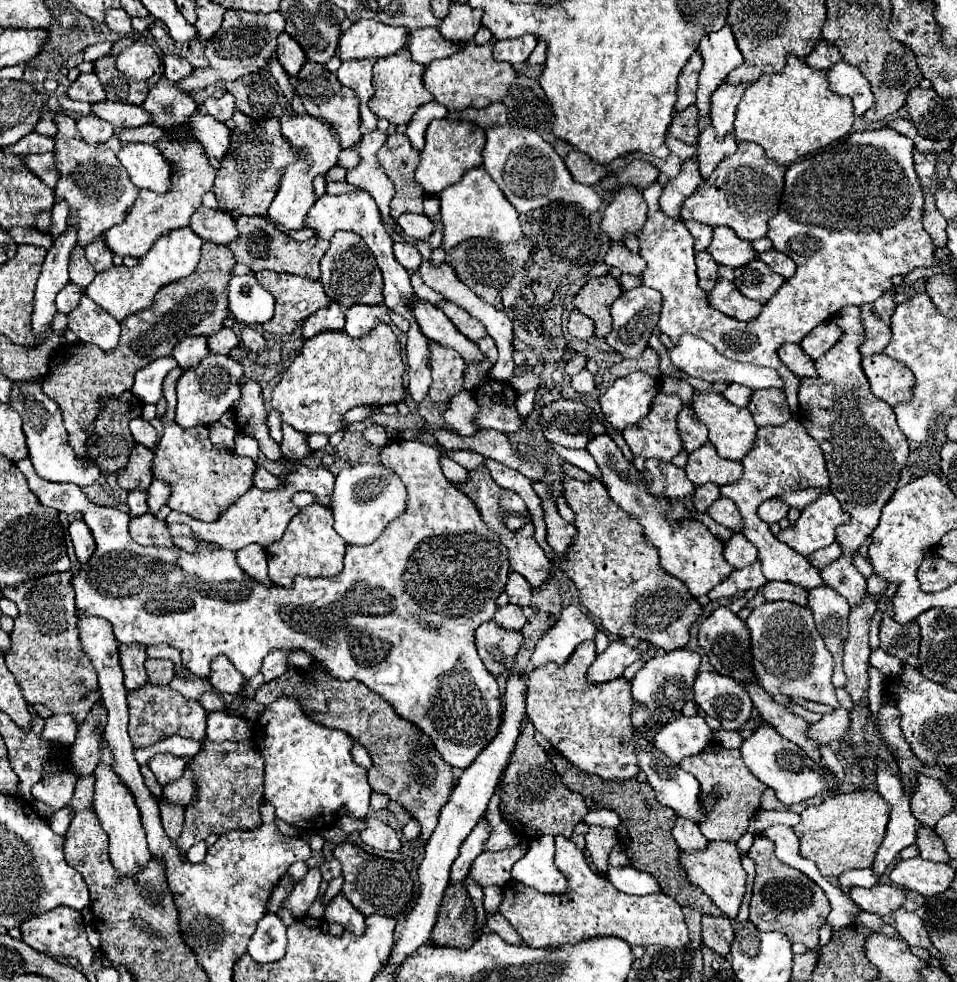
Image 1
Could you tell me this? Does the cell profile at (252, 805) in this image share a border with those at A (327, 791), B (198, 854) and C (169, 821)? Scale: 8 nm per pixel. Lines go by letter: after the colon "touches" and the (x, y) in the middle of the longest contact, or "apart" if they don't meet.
A: touches (263, 765)
B: touches (192, 845)
C: touches (182, 825)

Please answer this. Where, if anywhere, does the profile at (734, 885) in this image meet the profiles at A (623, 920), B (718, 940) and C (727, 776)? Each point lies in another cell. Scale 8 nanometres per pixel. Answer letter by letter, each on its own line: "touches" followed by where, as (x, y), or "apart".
A: apart
B: touches (729, 918)
C: touches (722, 840)

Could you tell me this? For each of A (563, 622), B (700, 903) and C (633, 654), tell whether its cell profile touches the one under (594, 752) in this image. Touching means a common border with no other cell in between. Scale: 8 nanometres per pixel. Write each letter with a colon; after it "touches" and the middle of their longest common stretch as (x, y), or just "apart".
A: touches (565, 661)
B: touches (586, 771)
C: touches (600, 682)

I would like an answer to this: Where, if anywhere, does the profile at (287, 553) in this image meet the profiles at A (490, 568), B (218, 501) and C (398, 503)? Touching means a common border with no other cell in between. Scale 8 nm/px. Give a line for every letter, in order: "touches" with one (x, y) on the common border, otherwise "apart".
A: touches (315, 577)
B: apart
C: touches (333, 525)

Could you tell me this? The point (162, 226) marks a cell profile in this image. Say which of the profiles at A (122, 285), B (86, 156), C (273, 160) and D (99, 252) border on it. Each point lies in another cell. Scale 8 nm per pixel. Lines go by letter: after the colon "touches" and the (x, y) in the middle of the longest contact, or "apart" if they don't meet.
A: touches (160, 236)
B: touches (126, 214)
C: touches (214, 179)
D: touches (107, 245)

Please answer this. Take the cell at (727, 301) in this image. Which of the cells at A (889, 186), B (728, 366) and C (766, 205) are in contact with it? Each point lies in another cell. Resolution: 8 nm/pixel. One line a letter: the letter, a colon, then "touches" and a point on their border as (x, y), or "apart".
A: touches (729, 315)
B: apart
C: apart

